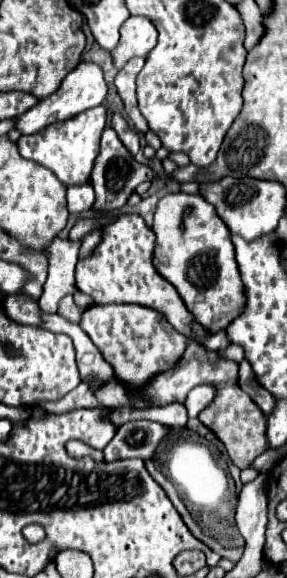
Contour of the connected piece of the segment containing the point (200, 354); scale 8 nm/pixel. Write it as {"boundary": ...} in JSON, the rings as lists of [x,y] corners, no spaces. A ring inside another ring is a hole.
{"boundary":[[[189,341],[181,361],[171,371],[157,375],[145,389],[141,389],[137,393],[129,393],[125,387],[121,387],[121,383],[117,379],[113,379],[113,381],[109,381],[109,385],[101,385],[101,389],[97,389],[97,393],[95,393],[95,397],[97,397],[101,407],[143,409],[143,407],[151,407],[151,405],[167,405],[173,401],[183,403],[187,393],[193,387],[213,385],[215,387],[215,399],[199,413],[199,419],[205,427],[209,427],[223,441],[231,461],[239,469],[247,469],[247,467],[251,467],[255,457],[259,457],[269,447],[269,441],[265,435],[267,417],[259,409],[259,405],[245,391],[241,391],[241,387],[237,385],[237,369],[239,369],[237,365],[221,359],[217,353],[209,353],[199,343]],[[131,395],[133,395],[133,401],[131,401]]]}

